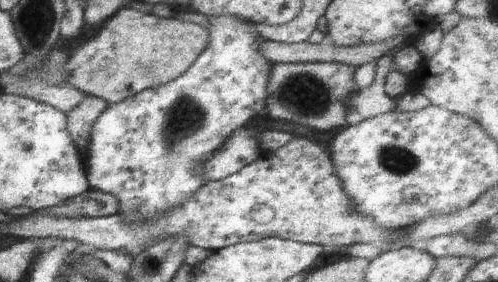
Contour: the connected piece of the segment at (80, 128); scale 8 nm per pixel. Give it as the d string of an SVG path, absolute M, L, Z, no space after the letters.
M86 96L86 99L71 109L67 114L70 136L79 148L81 154L89 147L90 132L97 118L110 104L99 97Z

